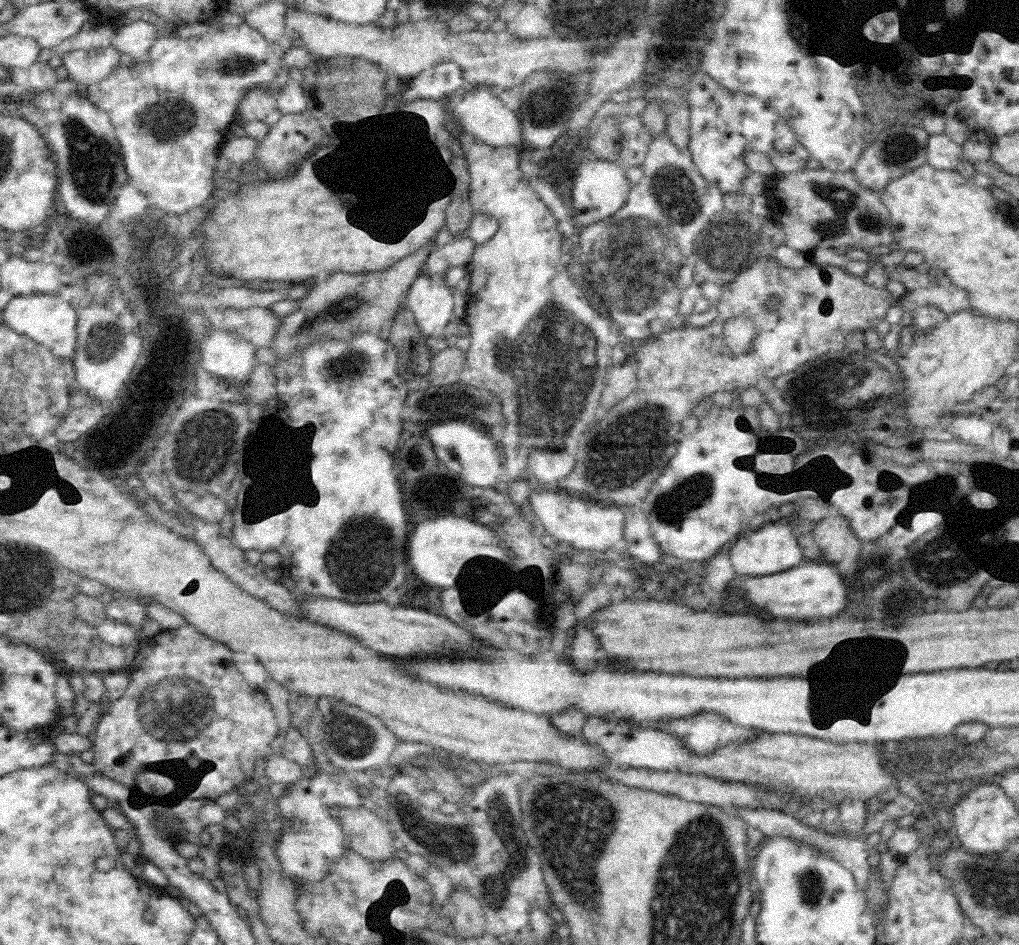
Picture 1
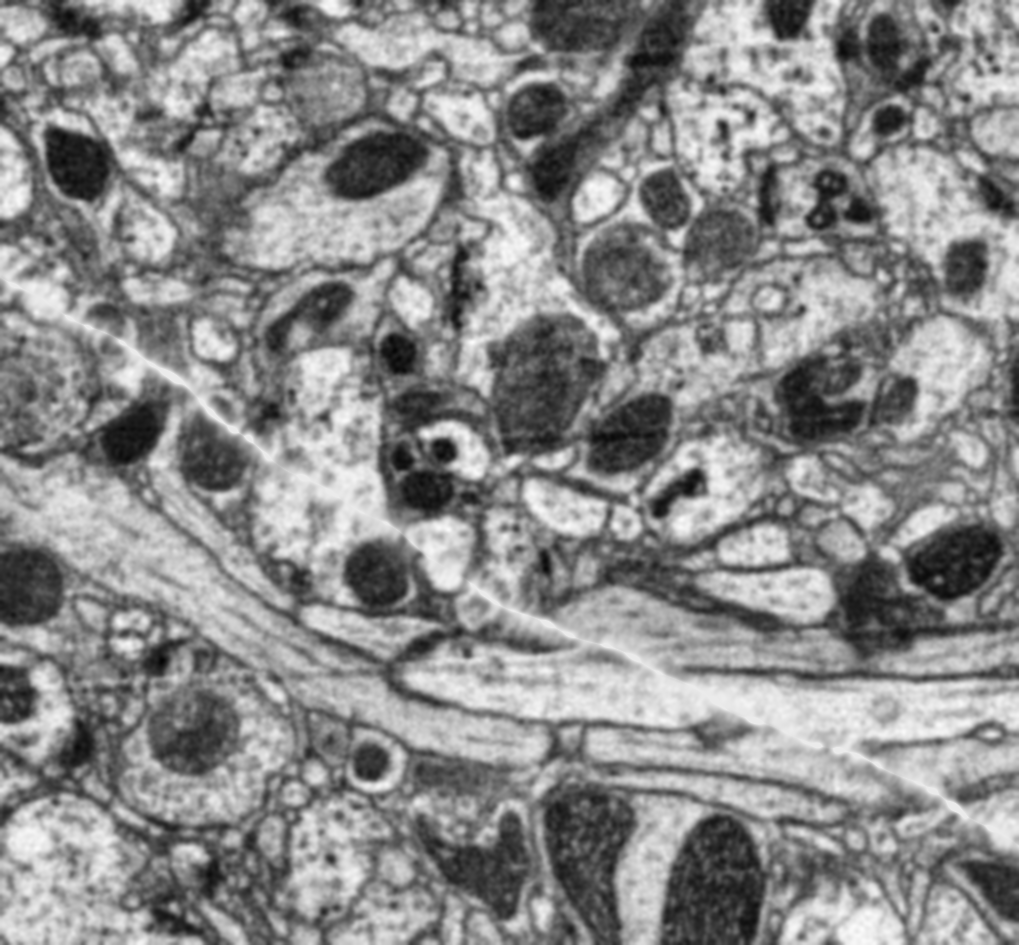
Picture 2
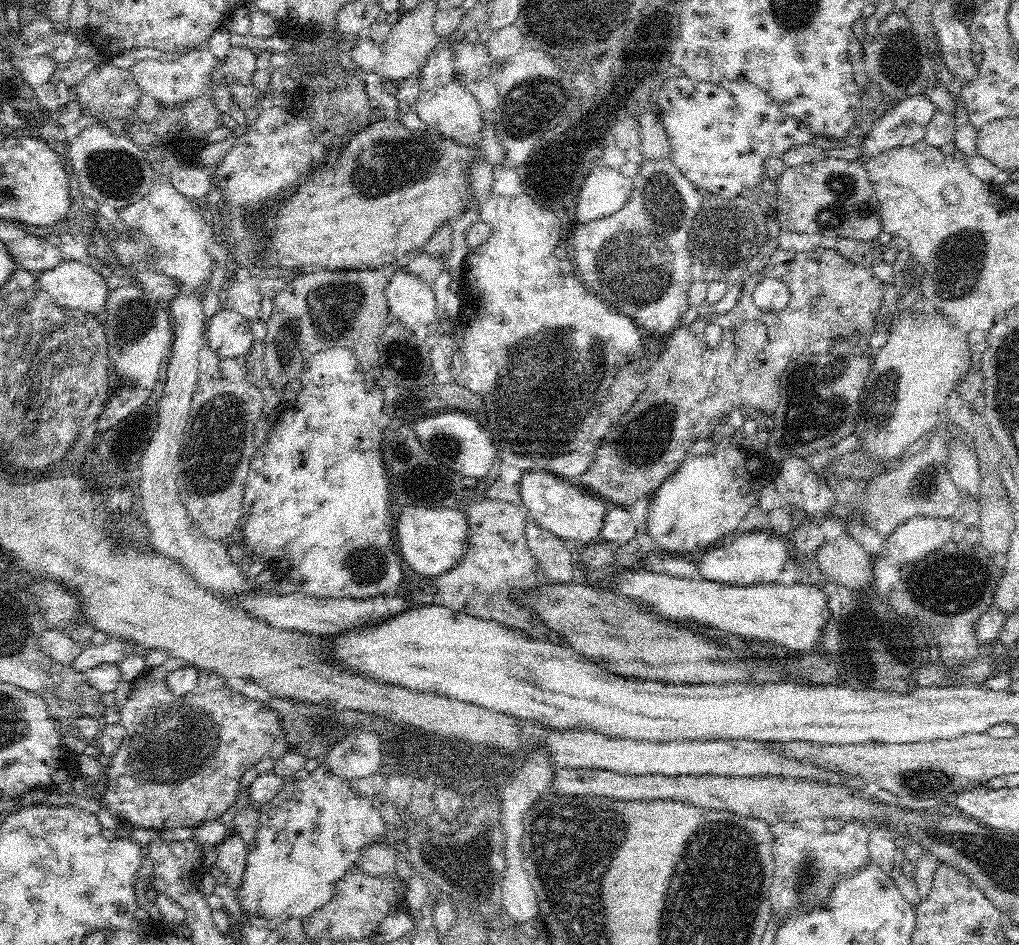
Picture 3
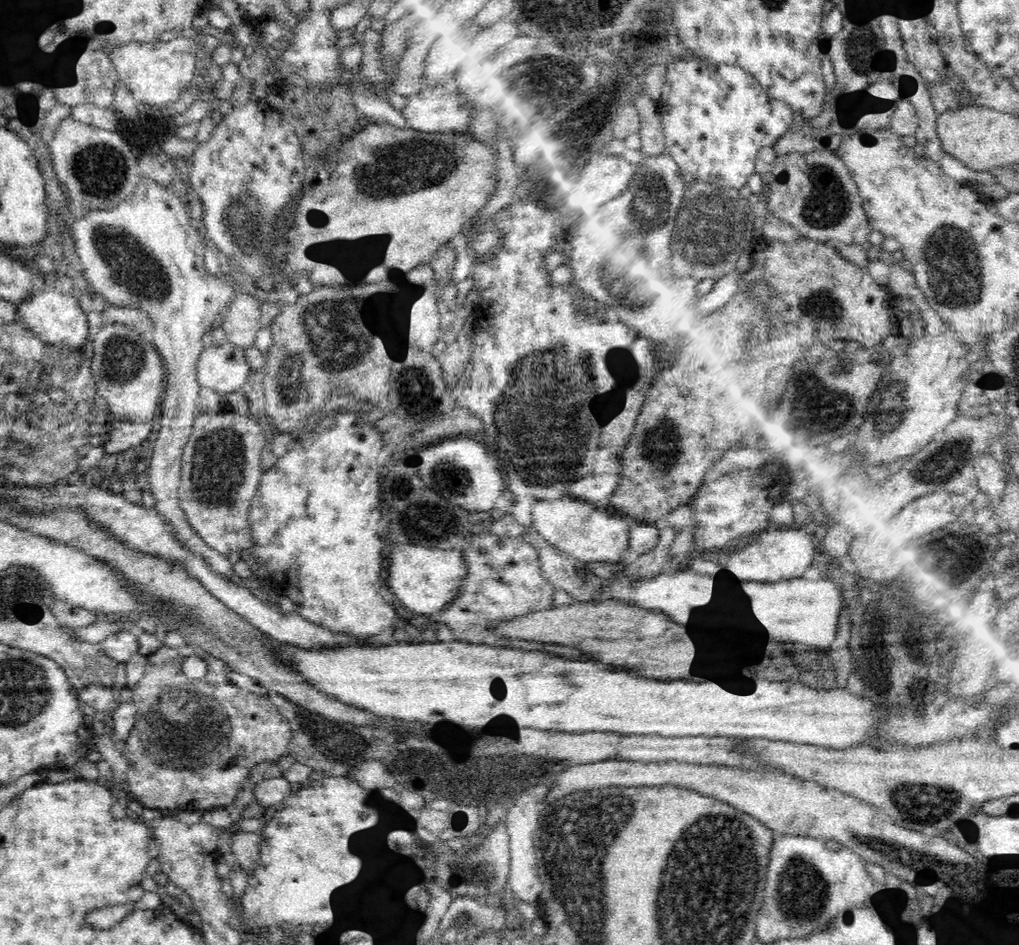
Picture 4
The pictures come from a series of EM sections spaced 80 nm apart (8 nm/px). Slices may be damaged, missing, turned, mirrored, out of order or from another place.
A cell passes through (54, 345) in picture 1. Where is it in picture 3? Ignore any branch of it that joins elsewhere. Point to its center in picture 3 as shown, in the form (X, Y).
(74, 286)

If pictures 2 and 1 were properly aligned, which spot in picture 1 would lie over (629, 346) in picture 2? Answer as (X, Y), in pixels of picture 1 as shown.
(627, 352)

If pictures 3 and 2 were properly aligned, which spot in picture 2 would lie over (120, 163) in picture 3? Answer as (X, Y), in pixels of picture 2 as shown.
(86, 153)

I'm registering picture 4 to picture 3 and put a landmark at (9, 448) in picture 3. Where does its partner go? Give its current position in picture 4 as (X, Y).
(12, 465)

